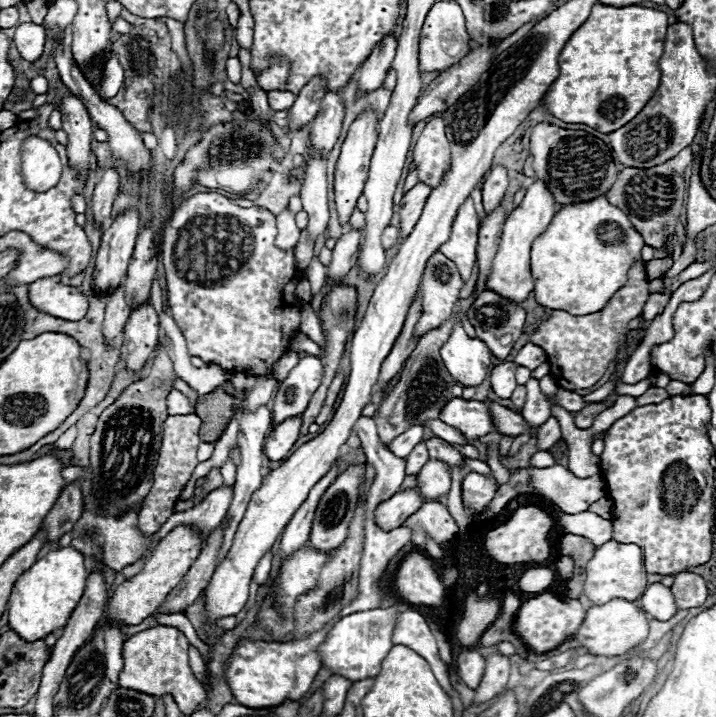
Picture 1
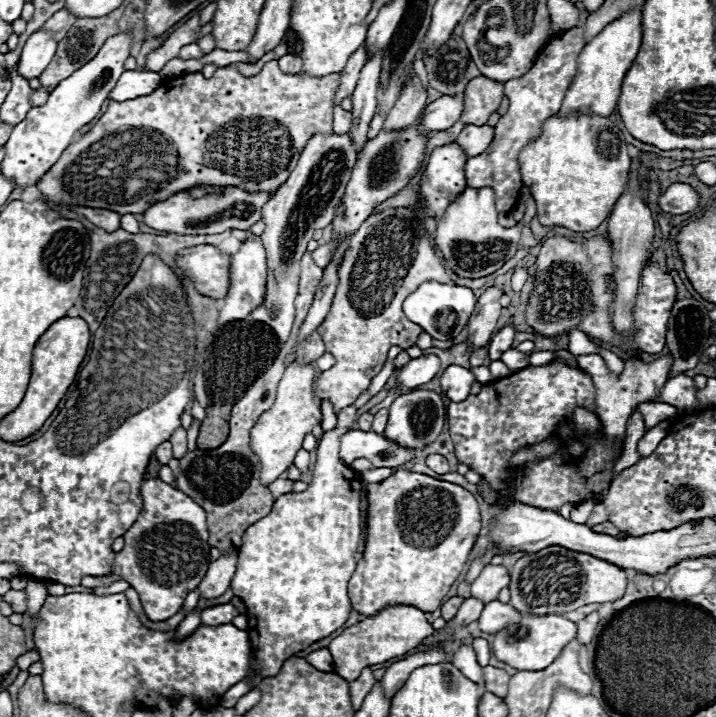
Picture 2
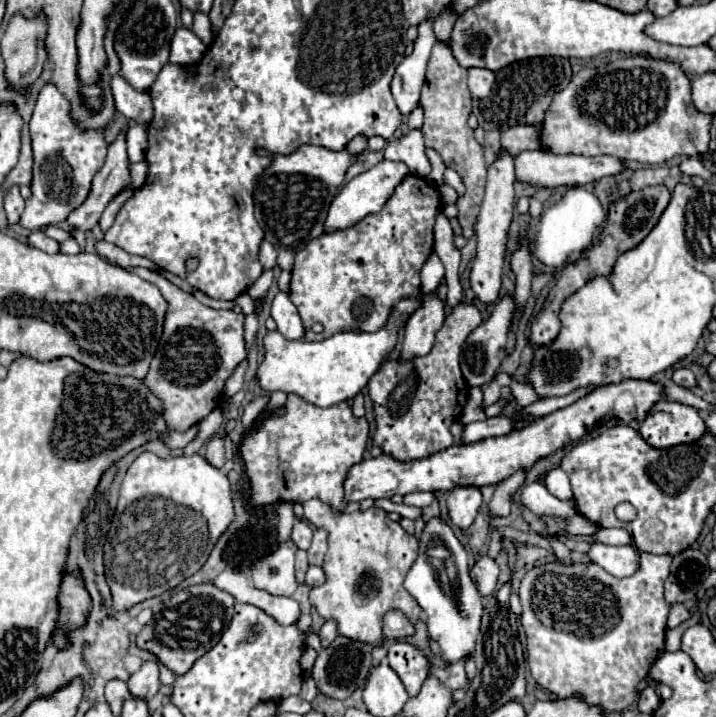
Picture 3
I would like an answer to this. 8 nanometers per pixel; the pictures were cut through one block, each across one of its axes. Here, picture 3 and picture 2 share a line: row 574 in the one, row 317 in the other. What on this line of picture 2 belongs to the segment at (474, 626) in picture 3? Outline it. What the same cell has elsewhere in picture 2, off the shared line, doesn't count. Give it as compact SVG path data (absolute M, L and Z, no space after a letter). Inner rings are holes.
M424 282L416 292L412 292L404 300L404 314L406 314L406 318L410 322L424 328L424 332L428 332L432 338L436 338L436 340L452 340L468 324L468 318L474 312L474 304L476 304L476 296L466 286Z

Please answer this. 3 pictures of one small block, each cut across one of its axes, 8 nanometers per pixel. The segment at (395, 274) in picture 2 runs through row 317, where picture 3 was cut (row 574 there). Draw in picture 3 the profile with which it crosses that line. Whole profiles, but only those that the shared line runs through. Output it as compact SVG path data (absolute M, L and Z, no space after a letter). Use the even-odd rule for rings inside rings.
M318 498L304 502L304 518L314 526L324 526L328 532L328 552L322 564L326 582L312 588L310 602L322 618L338 622L338 632L342 636L378 644L384 638L382 616L388 610L402 610L412 622L422 616L420 604L402 586L418 554L418 540L414 534L408 534L380 508L370 508L366 512L336 512Z

